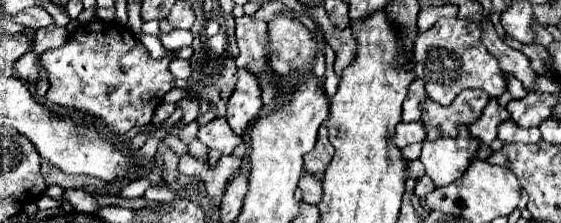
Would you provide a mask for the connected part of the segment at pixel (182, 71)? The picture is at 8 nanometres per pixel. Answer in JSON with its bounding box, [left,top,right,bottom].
[169,58,191,79]

